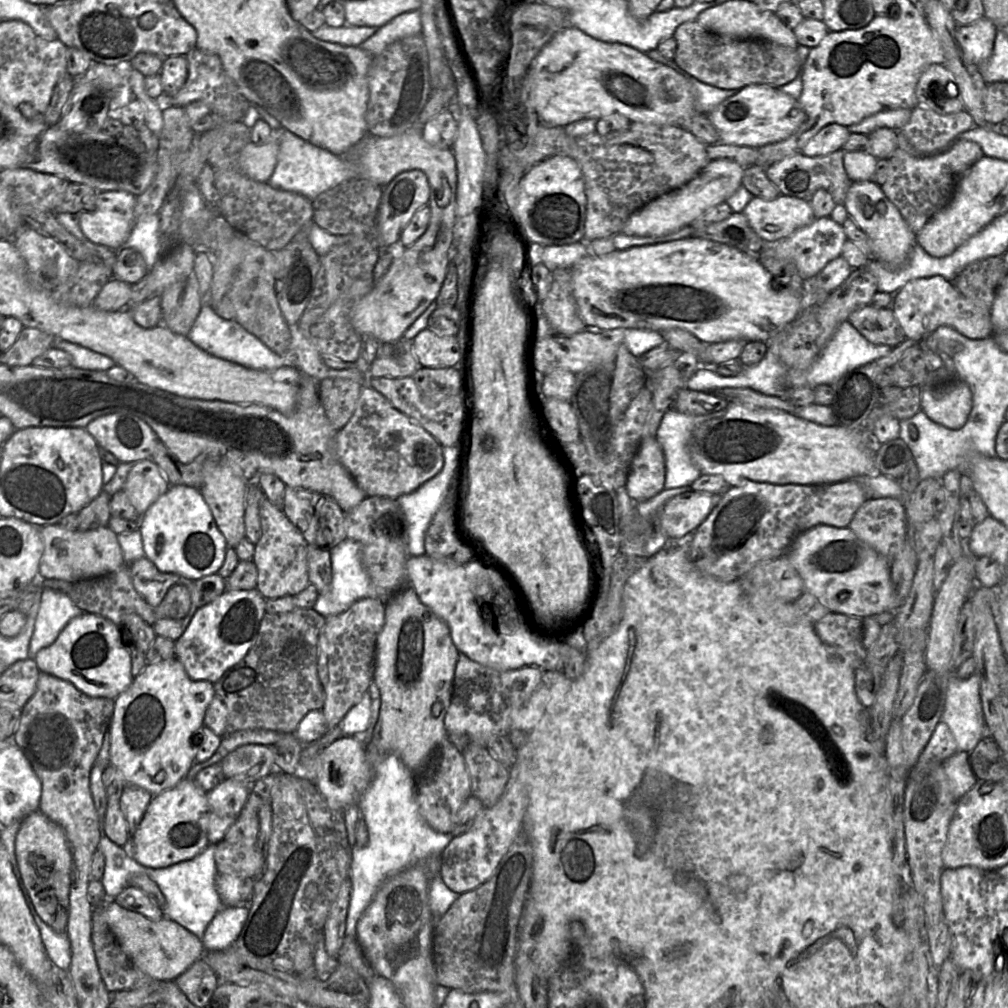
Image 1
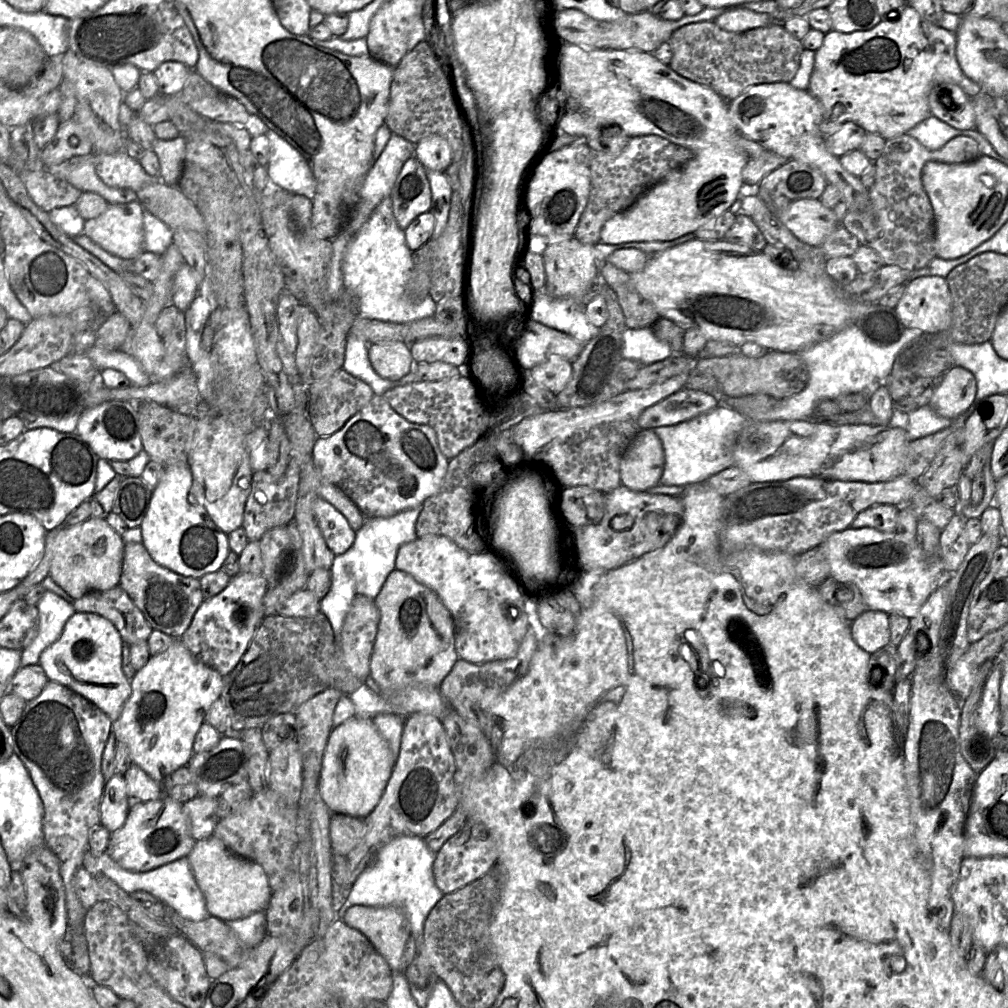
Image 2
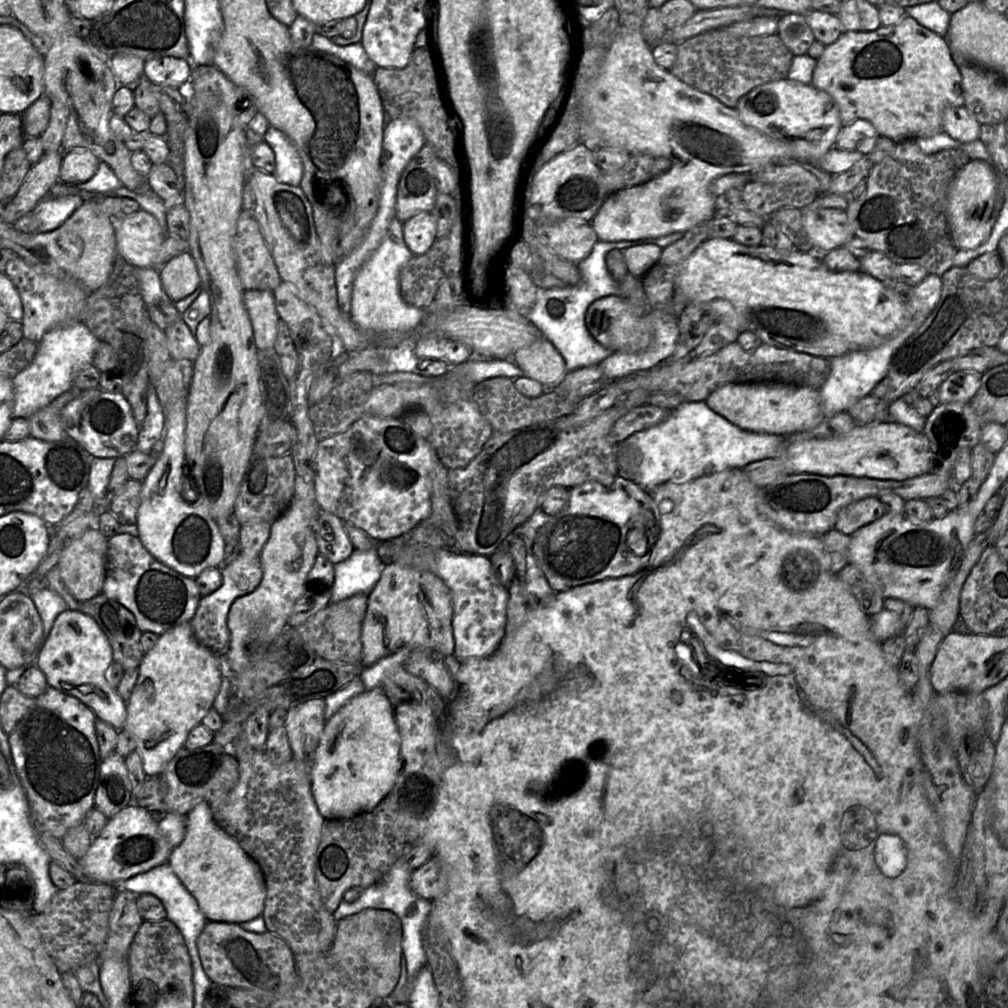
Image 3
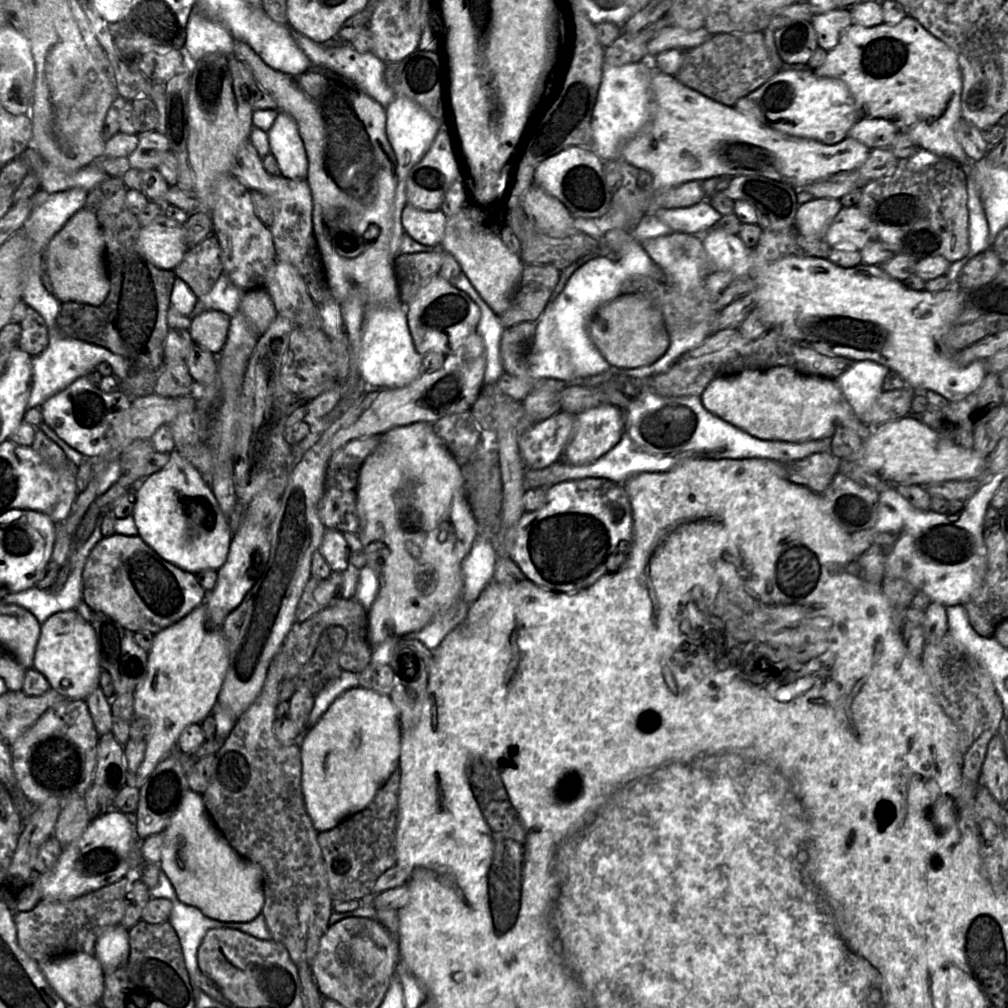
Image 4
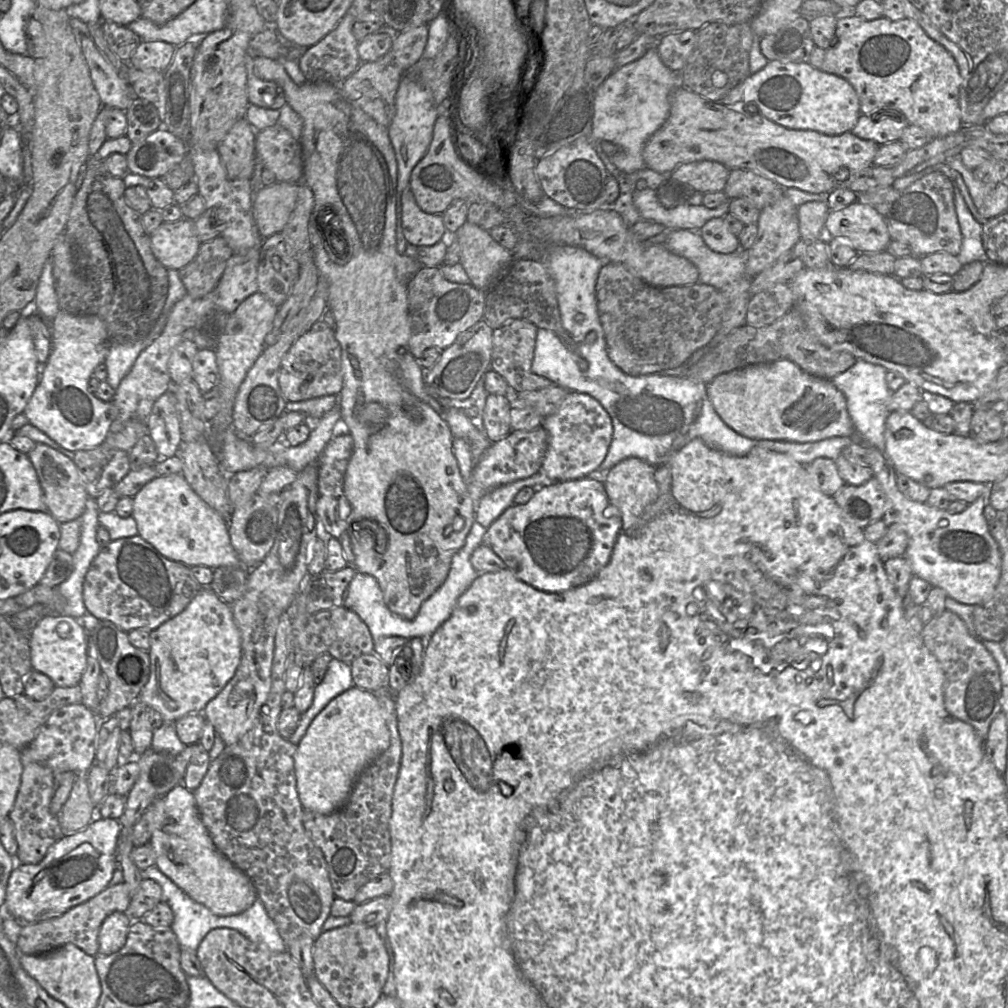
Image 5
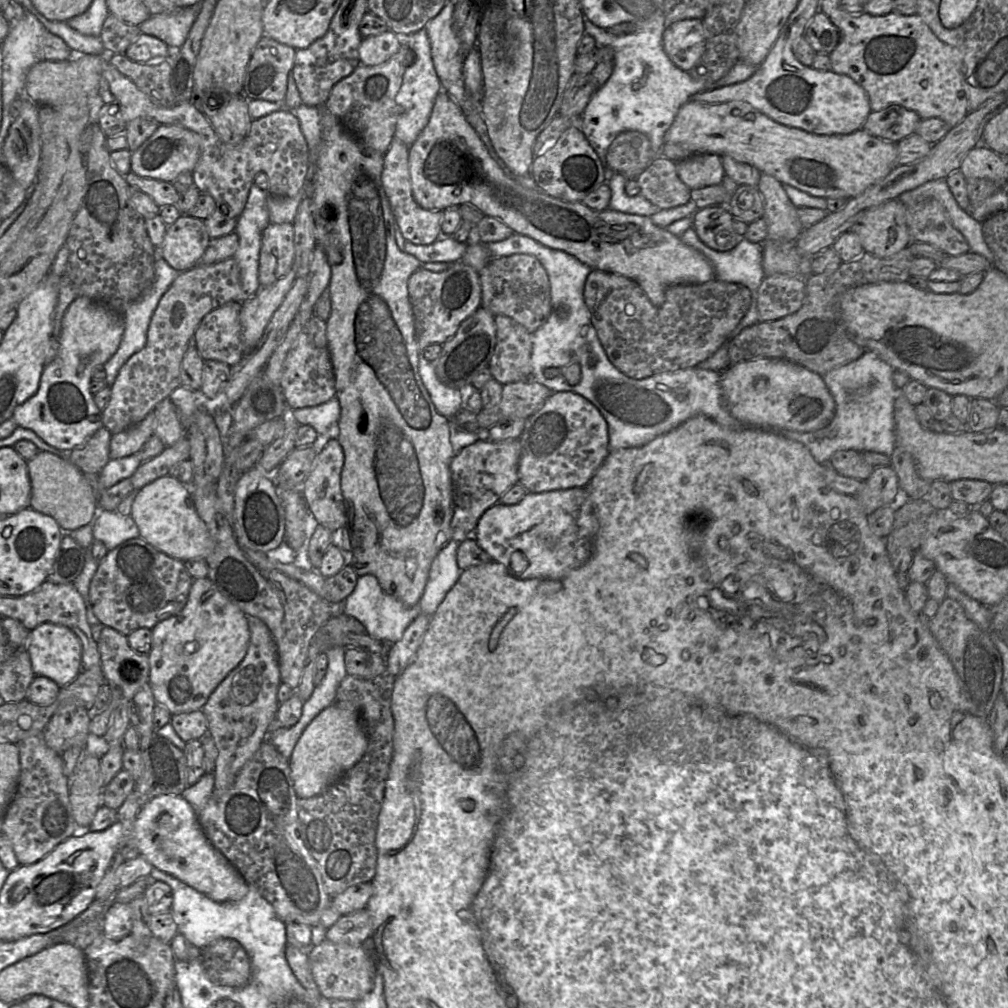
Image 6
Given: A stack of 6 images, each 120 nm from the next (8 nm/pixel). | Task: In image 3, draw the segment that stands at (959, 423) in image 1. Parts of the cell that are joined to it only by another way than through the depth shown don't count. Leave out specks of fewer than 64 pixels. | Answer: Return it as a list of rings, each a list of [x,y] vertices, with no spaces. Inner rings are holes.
[[[963,370],[951,374],[940,385],[937,398],[940,404],[969,403],[978,392],[982,374],[976,370]]]

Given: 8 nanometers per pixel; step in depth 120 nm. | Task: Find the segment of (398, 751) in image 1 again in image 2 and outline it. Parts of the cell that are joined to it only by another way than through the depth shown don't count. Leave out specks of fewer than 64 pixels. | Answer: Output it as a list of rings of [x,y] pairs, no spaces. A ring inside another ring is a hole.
[[[393,570],[385,580],[381,591],[374,599],[376,606],[380,612],[380,621],[378,625],[377,635],[372,651],[370,661],[370,676],[378,683],[381,689],[381,693],[392,693],[398,690],[406,689],[417,685],[428,685],[433,687],[439,687],[445,677],[453,669],[454,665],[459,659],[457,651],[455,649],[455,632],[454,632],[454,620],[451,612],[443,604],[438,595],[429,587],[422,584],[411,574],[400,570]]]

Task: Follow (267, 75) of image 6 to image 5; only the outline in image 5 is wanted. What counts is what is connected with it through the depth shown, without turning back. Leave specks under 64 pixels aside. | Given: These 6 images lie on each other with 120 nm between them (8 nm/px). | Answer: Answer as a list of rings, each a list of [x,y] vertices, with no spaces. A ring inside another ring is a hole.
[[[254,54],[247,56],[247,97],[249,104],[280,109],[287,104],[283,90],[274,82],[260,79],[254,70]]]

